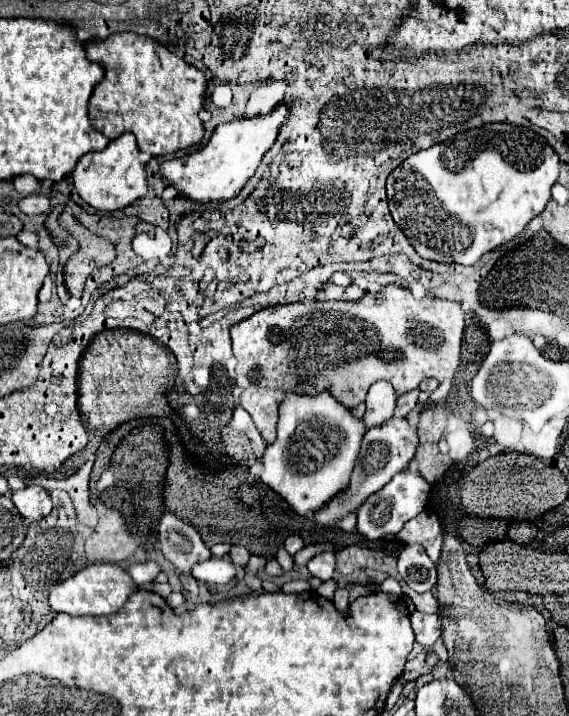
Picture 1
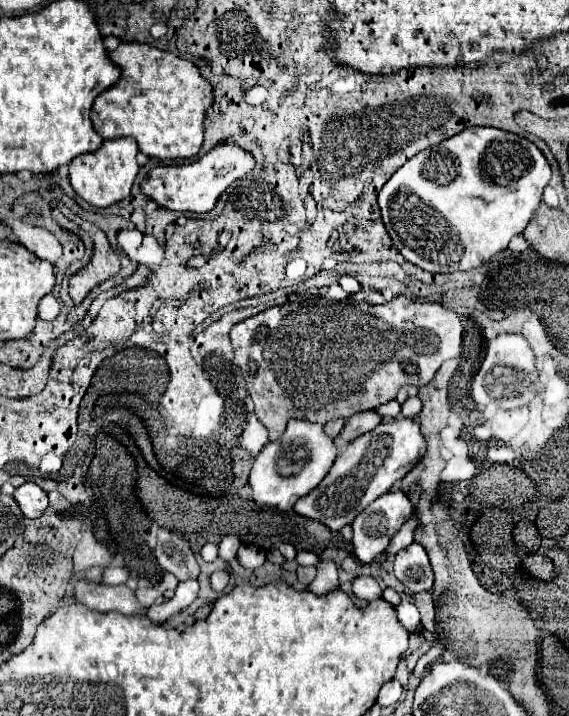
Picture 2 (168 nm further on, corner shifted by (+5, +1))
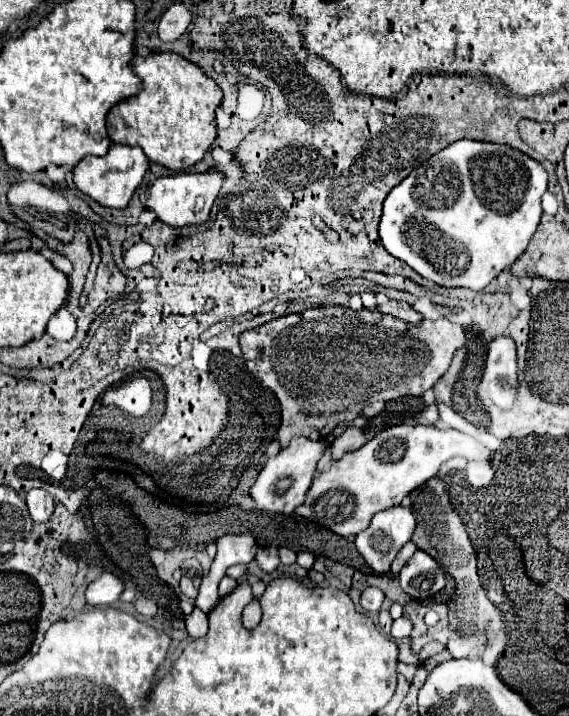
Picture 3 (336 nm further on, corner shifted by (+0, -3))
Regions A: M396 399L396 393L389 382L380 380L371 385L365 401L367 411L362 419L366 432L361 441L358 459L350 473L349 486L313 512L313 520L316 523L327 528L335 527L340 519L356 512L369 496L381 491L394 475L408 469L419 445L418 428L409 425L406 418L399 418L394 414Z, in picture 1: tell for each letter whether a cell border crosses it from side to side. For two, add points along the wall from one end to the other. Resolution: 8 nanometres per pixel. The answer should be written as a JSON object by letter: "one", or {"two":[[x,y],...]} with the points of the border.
{"A":{"two":[[395,415],[381,424],[366,429]]}}

